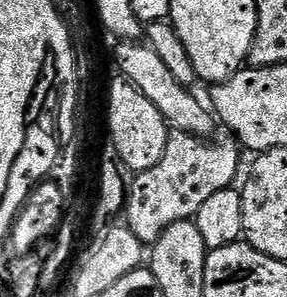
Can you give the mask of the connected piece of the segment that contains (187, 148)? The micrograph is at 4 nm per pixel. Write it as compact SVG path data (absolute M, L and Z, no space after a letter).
M171 131L167 137L161 161L153 169L145 169L130 180L125 204L126 226L131 228L145 245L154 245L170 223L191 219L213 197L213 193L230 188L239 175L239 151L234 138L226 137L220 143L207 143L206 138Z

